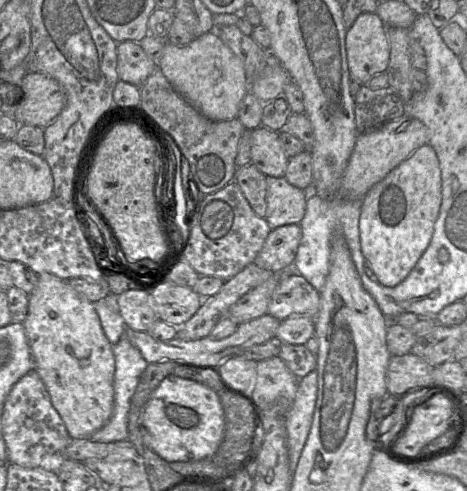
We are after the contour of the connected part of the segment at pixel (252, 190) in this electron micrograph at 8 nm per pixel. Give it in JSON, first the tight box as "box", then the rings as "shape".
{"box":[234,165,266,218],"shape":[[[255,165],[238,168],[234,181],[238,184],[252,210],[260,218],[266,215],[266,177]]]}

